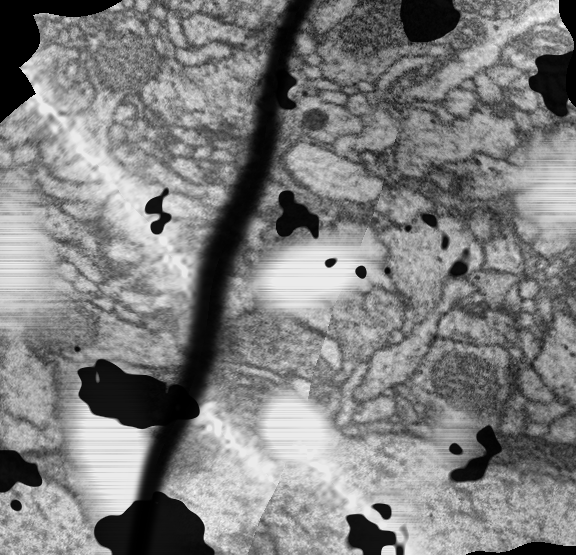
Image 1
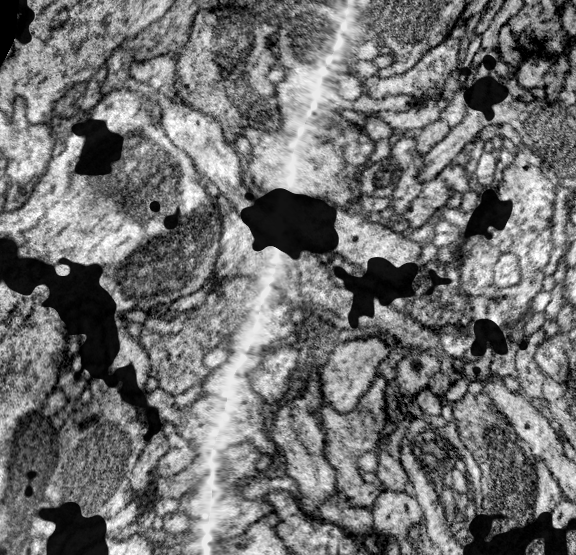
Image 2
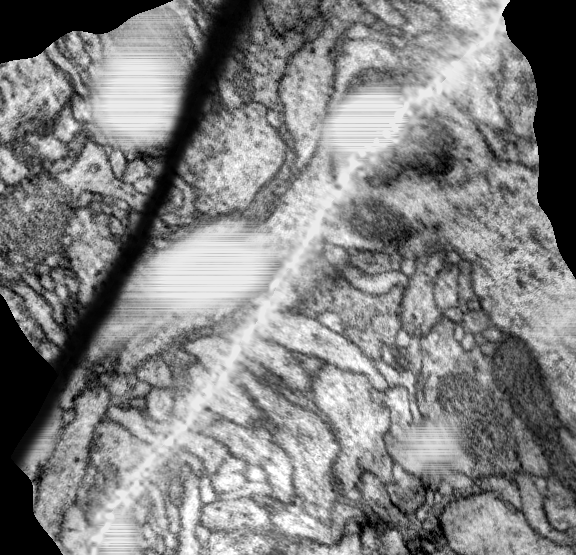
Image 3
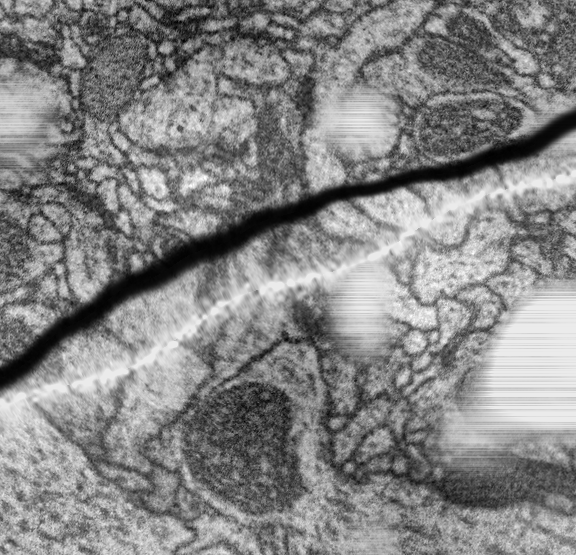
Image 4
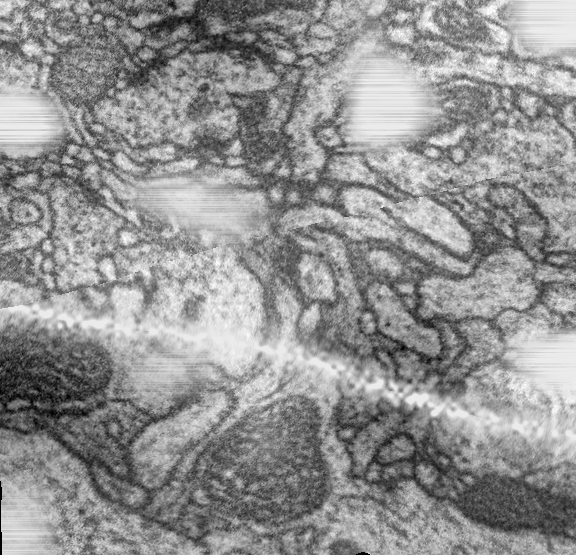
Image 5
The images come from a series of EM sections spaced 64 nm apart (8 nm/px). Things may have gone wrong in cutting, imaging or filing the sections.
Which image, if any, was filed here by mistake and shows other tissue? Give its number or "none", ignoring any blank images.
none

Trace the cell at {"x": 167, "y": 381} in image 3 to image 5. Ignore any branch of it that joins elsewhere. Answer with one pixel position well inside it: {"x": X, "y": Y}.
{"x": 328, "y": 135}

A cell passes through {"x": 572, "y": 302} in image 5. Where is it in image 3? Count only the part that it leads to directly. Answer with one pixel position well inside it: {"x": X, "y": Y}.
{"x": 373, "y": 491}

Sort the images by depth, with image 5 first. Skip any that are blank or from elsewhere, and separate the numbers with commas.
5, 4, 3, 2, 1

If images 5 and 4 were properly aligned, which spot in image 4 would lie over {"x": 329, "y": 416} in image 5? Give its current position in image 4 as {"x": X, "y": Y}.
{"x": 308, "y": 409}

